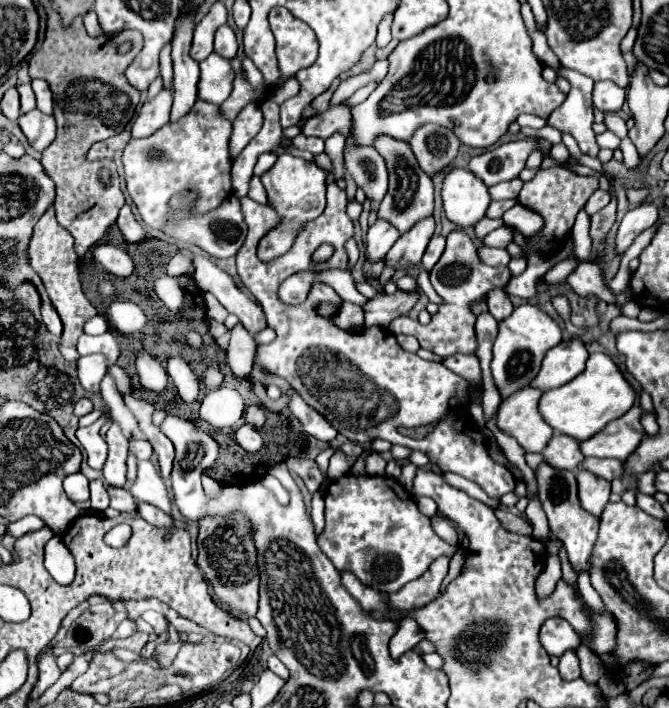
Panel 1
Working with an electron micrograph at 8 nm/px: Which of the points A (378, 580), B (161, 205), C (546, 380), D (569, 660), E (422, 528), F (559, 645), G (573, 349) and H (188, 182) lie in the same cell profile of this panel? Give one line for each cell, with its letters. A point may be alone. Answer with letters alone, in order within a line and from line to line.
A E
B H
C G
D
F

